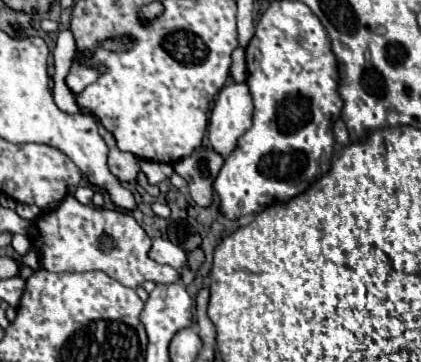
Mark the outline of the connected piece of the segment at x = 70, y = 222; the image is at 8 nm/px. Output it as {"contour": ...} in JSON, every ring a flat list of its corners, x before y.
{"contour":[[68,193,56,209,44,211,34,221,34,227,36,235,32,235,30,241,40,255,40,267,46,271,102,271,126,287,138,287,144,281,180,281,176,269,160,265,148,257,150,237,128,211,82,205,72,193]]}

